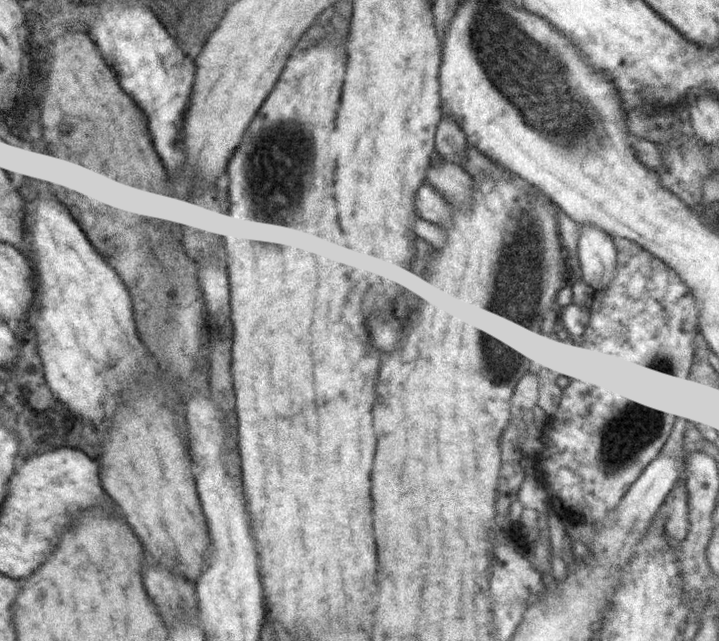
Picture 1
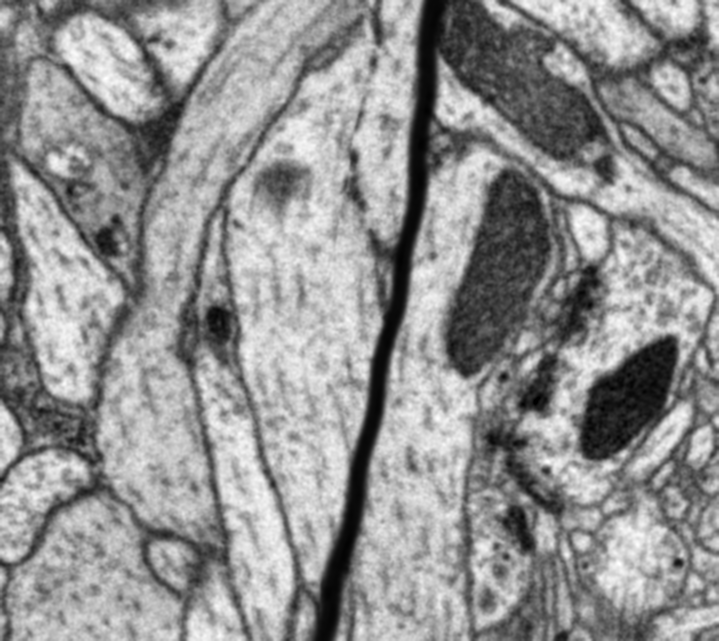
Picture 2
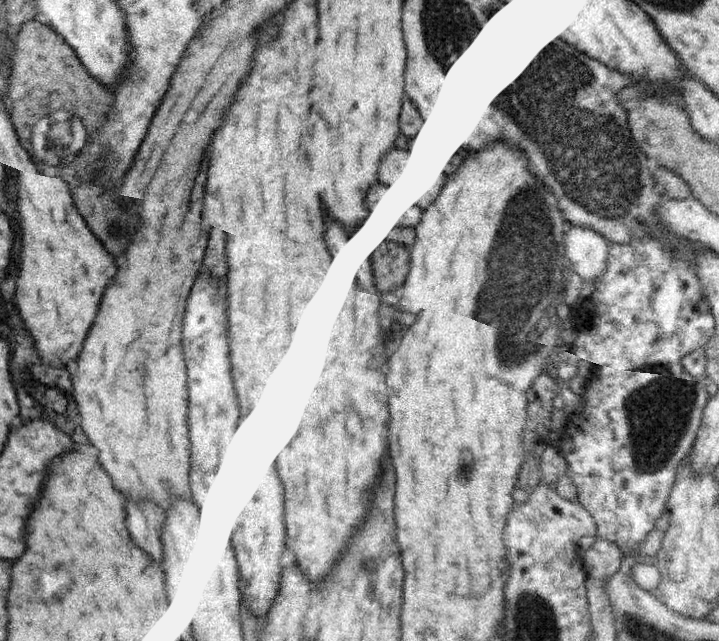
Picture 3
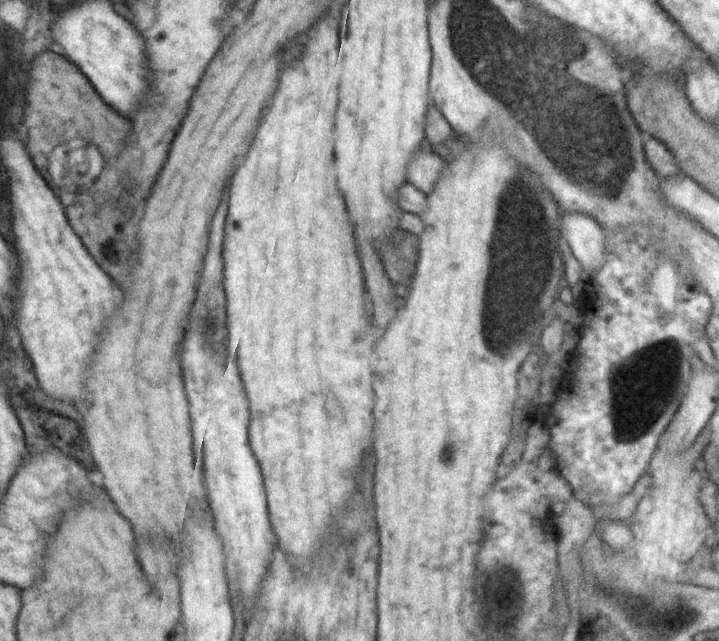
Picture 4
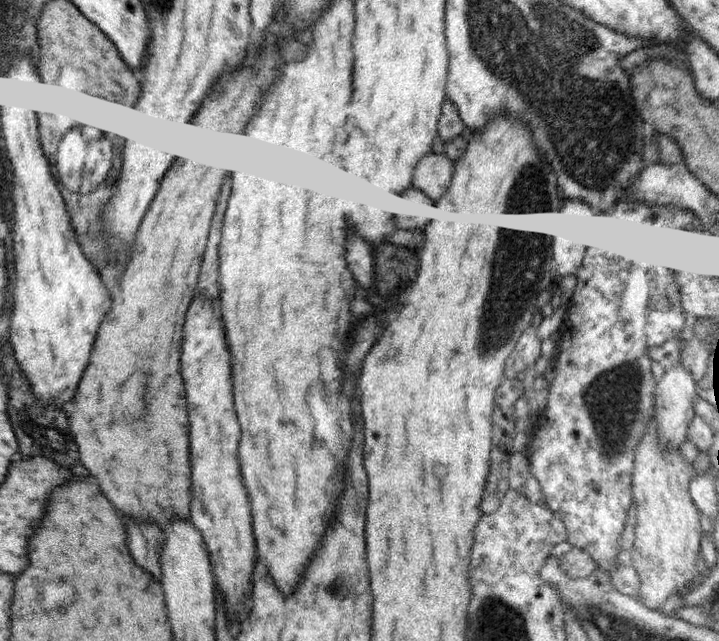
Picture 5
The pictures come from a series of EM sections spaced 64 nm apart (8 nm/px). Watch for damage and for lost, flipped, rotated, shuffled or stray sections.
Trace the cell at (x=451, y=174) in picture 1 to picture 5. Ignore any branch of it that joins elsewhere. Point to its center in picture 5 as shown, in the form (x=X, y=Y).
(x=433, y=175)

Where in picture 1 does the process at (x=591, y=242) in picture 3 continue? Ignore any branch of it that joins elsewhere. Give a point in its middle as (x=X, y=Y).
(x=598, y=262)

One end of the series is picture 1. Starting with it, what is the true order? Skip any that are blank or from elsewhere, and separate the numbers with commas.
1, 2, 4, 3, 5

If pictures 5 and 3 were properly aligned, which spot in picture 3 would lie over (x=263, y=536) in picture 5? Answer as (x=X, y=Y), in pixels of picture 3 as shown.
(x=292, y=522)

